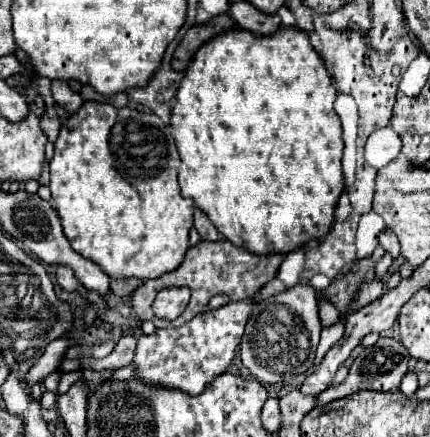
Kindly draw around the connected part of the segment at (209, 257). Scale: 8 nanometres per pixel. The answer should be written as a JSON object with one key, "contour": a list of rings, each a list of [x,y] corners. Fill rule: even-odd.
{"contour":[[[201,241],[197,247],[191,247],[185,255],[185,261],[181,263],[179,269],[171,271],[171,273],[165,273],[161,275],[159,279],[149,279],[145,281],[133,295],[131,295],[131,303],[133,303],[133,309],[137,313],[137,317],[141,321],[153,321],[155,327],[179,327],[183,323],[189,321],[189,317],[195,317],[197,313],[201,313],[205,309],[205,305],[209,303],[209,299],[213,295],[219,295],[219,293],[225,293],[229,295],[231,301],[241,301],[245,297],[253,297],[265,283],[269,283],[271,279],[275,279],[275,273],[277,273],[277,267],[281,265],[285,257],[283,255],[255,255],[255,253],[249,253],[247,249],[239,249],[235,247],[233,243],[229,241]],[[171,285],[185,285],[191,289],[191,301],[187,305],[187,309],[183,311],[181,317],[177,317],[175,321],[163,321],[163,319],[157,319],[153,315],[153,309],[151,309],[151,303],[155,299],[155,295],[165,289],[165,287],[171,287]]]}

